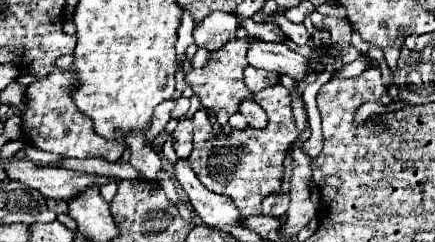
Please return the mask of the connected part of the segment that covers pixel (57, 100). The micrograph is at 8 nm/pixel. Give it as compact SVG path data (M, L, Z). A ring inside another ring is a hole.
M54 68L46 80L38 80L28 86L24 110L20 114L24 134L28 134L28 140L36 150L46 150L58 154L60 158L104 158L116 162L126 150L126 144L110 144L94 132L90 118L76 108L74 100L70 100L68 86L72 80L74 76L70 70Z

